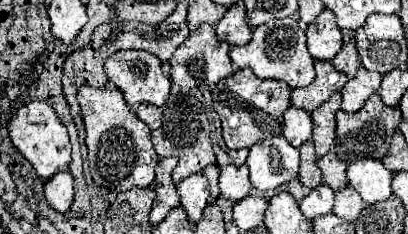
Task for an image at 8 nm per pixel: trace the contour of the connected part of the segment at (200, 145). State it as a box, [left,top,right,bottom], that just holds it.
[136,104,214,182]

